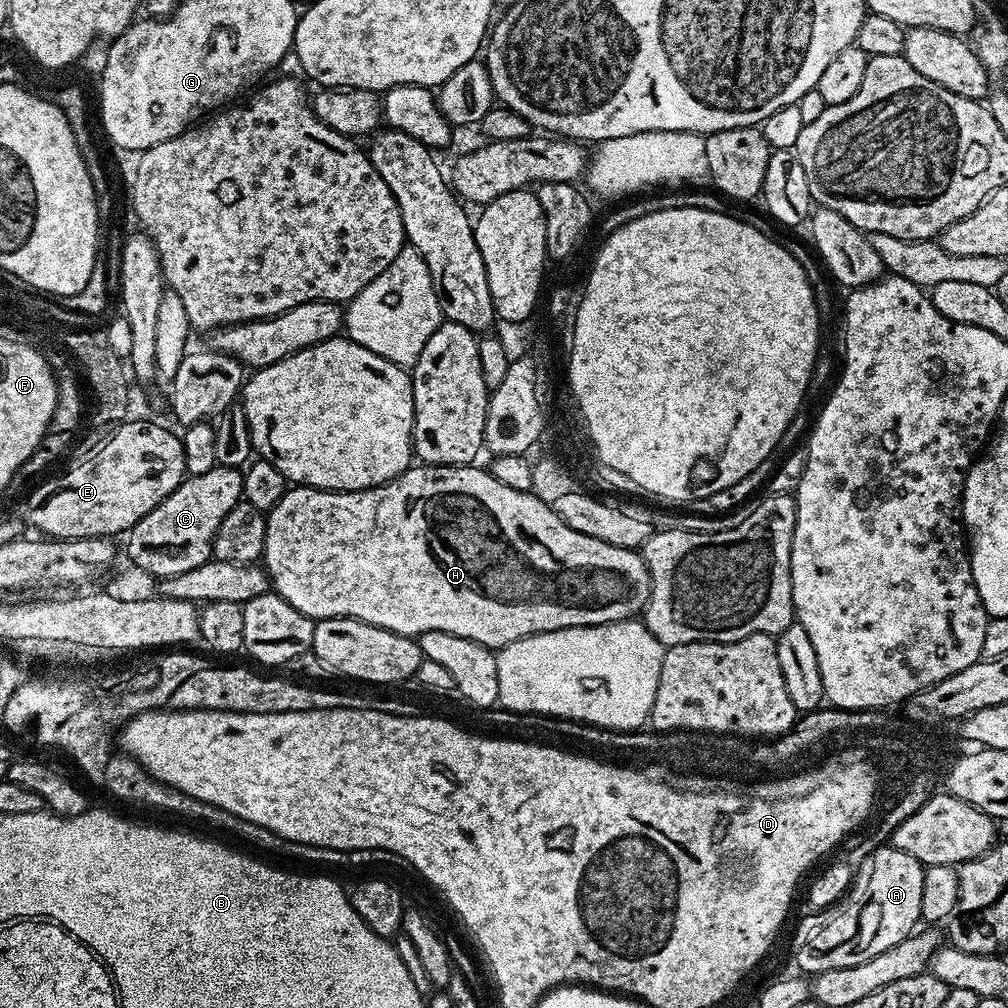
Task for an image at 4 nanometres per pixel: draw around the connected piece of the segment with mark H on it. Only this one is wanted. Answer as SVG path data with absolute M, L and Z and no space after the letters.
M425 464L405 467L402 475L377 488L364 488L360 492L328 492L324 488L307 486L289 487L288 493L266 516L266 542L262 567L268 574L271 587L276 588L279 599L290 602L294 610L306 614L314 622L319 620L348 617L373 624L398 635L418 638L423 632L449 632L462 638L470 638L482 646L499 650L515 640L537 636L543 632L557 632L563 628L589 628L599 624L613 624L619 620L631 620L643 613L648 604L652 579L643 555L639 551L610 546L610 542L598 542L590 534L578 534L570 530L562 518L553 510L546 499L539 500L535 491L523 492L502 486L491 471L484 472L477 466L454 464Z

